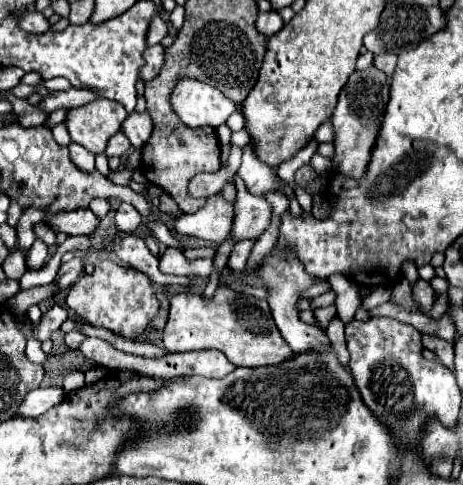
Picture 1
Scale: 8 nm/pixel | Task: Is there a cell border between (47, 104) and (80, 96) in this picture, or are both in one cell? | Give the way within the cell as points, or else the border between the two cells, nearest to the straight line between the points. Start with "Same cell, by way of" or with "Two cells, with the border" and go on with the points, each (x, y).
Same cell, by way of (63, 99)

